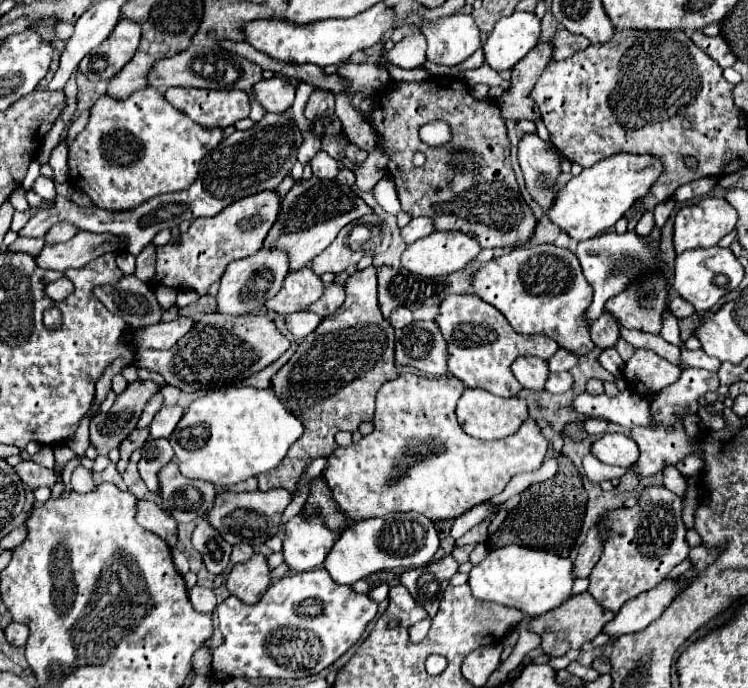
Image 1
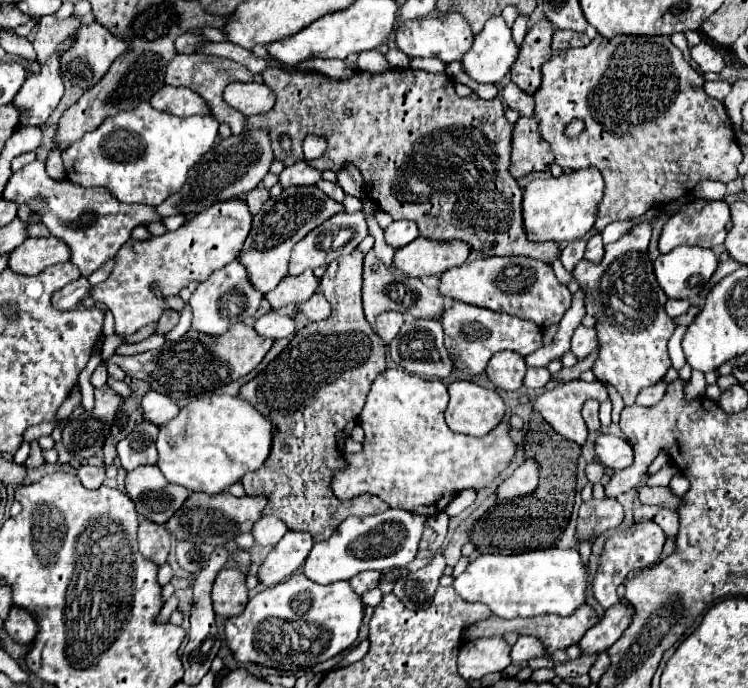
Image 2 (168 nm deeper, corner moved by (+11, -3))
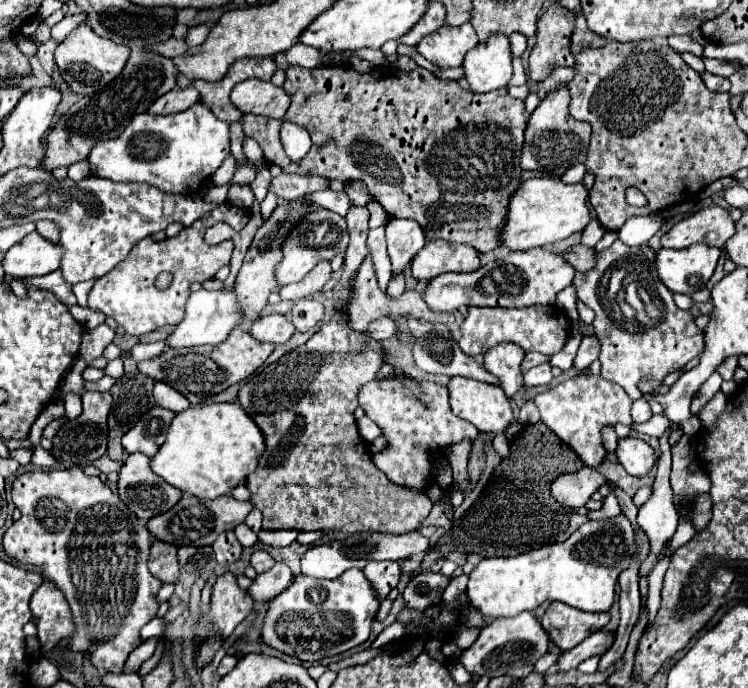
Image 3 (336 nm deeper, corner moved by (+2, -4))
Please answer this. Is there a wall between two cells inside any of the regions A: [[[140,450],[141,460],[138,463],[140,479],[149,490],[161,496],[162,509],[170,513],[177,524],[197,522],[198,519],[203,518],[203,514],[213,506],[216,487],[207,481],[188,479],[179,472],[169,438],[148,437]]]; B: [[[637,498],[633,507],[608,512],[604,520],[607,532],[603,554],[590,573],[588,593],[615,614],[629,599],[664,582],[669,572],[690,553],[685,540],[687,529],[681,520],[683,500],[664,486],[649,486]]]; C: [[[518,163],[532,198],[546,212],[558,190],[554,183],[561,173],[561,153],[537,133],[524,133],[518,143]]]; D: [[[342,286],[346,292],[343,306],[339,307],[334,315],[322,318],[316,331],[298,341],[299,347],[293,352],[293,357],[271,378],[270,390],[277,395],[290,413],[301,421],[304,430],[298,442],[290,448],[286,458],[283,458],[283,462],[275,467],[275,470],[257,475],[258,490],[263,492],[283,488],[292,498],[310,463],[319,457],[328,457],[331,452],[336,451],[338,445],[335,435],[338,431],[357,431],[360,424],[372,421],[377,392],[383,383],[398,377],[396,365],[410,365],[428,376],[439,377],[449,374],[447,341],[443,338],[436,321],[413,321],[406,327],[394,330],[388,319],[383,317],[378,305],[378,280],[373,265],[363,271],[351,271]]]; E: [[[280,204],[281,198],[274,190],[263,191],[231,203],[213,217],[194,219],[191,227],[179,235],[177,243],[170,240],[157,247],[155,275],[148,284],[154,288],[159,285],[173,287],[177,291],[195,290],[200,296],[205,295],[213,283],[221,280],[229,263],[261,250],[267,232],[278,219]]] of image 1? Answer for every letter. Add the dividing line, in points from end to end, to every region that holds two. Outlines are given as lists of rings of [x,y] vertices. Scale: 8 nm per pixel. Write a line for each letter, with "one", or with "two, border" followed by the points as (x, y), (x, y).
A: two, border (173, 460), (165, 464), (157, 473), (158, 492)
B: one
C: one
D: two, border (394, 330), (394, 360), (397, 364)
E: one

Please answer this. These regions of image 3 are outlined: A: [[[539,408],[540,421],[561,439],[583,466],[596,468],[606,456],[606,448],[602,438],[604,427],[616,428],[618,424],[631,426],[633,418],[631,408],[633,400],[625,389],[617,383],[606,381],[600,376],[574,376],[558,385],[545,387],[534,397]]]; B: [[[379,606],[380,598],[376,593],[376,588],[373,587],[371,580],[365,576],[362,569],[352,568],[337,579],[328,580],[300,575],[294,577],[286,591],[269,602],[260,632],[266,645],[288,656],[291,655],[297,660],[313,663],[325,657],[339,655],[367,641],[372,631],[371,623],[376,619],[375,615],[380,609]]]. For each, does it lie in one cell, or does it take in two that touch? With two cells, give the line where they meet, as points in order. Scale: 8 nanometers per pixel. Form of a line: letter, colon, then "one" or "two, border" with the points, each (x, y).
A: one
B: one

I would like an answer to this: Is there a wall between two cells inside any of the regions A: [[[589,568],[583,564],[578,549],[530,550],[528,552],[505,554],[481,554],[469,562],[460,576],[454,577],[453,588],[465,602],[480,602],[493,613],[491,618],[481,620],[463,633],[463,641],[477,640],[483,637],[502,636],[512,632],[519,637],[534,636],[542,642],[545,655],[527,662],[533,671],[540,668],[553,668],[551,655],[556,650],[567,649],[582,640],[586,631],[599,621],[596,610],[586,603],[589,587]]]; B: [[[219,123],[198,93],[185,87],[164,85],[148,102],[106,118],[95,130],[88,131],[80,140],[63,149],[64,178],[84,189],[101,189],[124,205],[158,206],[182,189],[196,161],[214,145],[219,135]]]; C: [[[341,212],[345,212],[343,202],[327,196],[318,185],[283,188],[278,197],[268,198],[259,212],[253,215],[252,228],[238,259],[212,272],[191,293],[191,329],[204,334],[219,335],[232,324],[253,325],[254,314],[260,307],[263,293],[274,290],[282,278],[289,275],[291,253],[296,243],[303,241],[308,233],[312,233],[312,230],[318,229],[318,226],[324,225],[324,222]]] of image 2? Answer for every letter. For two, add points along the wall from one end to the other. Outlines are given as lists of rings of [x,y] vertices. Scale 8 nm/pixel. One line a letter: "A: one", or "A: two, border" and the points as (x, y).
A: two, border (585, 603), (581, 603), (566, 615), (542, 613), (515, 618), (493, 615)
B: two, border (149, 100), (156, 109), (167, 111), (179, 117), (195, 114), (212, 115)
C: two, border (238, 259), (247, 271), (252, 284), (262, 293)

